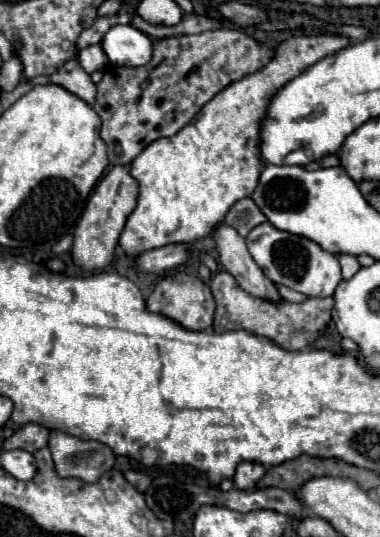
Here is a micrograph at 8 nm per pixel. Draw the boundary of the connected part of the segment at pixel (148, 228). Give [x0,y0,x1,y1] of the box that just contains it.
[119,35,351,255]

